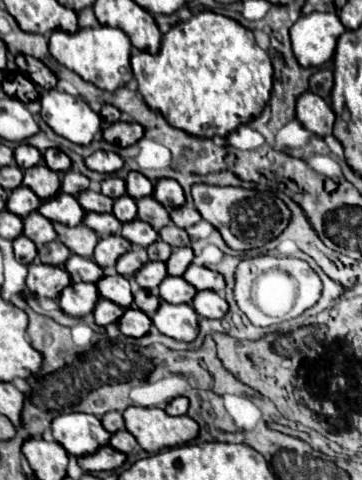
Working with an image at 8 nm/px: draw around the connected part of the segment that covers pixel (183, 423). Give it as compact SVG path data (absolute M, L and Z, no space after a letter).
M131 406L123 410L123 420L137 444L149 454L183 446L199 434L199 424L195 424L195 420L189 416L169 416L161 408Z

